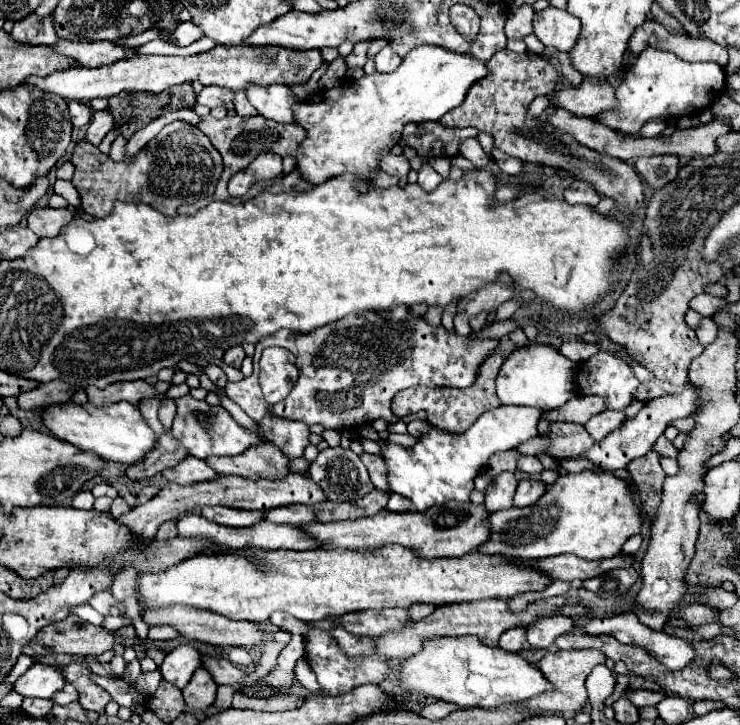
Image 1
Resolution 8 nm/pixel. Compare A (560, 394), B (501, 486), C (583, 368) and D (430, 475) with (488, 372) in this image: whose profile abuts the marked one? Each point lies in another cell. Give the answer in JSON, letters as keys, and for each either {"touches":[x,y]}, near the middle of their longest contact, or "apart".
{"A":{"touches":[495,382]},"B":"apart","C":"apart","D":{"touches":[468,427]}}

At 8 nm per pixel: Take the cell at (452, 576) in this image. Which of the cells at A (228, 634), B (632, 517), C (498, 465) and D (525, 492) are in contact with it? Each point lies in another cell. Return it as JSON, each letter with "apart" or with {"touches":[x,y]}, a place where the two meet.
{"A":{"touches":[201,609]},"B":{"touches":[494,554]},"C":"apart","D":"apart"}

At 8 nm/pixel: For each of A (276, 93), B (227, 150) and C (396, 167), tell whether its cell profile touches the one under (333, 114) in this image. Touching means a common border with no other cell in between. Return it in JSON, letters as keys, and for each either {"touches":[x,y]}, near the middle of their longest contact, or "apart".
{"A":{"touches":[296,113]},"B":{"touches":[301,144]},"C":{"touches":[380,159]}}

